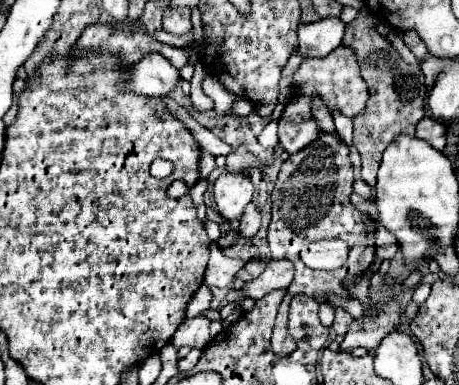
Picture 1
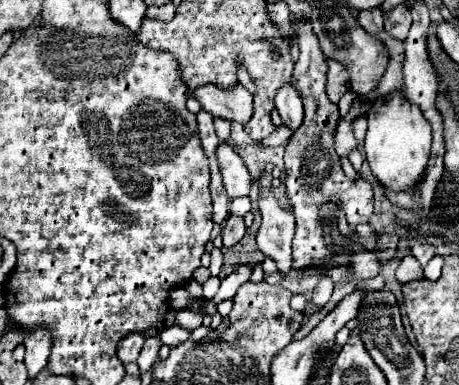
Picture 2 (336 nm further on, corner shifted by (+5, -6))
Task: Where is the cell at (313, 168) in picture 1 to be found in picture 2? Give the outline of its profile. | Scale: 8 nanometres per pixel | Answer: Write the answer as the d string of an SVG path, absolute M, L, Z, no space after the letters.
M301 22L297 36L301 56L295 62L293 76L297 80L297 88L301 88L305 118L289 138L289 144L285 146L285 188L287 198L291 202L291 212L297 222L293 238L293 268L305 268L335 258L333 246L329 246L325 240L325 218L321 216L323 204L327 204L331 196L337 194L345 210L345 220L349 228L355 230L359 224L369 222L373 214L373 190L369 182L349 180L341 170L339 154L335 152L335 130L339 122L339 110L337 104L333 104L325 92L327 84L325 56L317 44L317 38L313 36L313 30L309 28L309 22Z

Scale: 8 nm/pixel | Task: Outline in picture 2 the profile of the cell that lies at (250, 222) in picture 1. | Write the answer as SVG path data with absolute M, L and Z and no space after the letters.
M227 216L225 220L225 226L221 230L221 236L223 236L223 246L229 248L229 246L235 246L243 234L245 234L245 222L241 216Z

